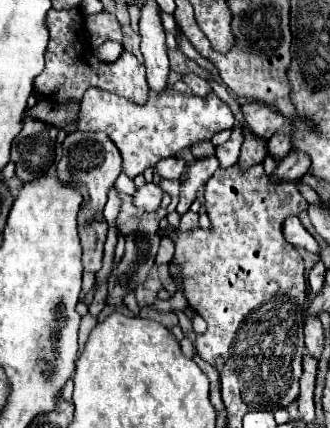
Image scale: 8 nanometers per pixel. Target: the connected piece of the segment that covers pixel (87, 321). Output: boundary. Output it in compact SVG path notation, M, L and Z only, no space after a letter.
M92 315L82 317L82 321L80 321L80 335L78 335L78 357L80 357L80 353L82 353L84 345L86 345L86 339L90 335L90 329L94 325L96 325L96 317L92 317Z

